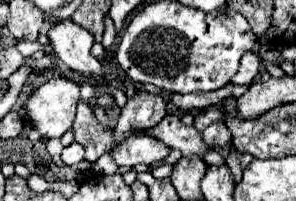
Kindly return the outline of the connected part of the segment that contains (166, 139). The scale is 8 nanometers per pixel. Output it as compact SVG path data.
M167 114L155 128L149 128L147 132L137 132L137 134L147 134L151 138L161 140L173 150L179 150L183 156L197 154L203 156L203 152L209 150L205 142L201 140L201 132L197 132L193 126L185 126L179 116Z

